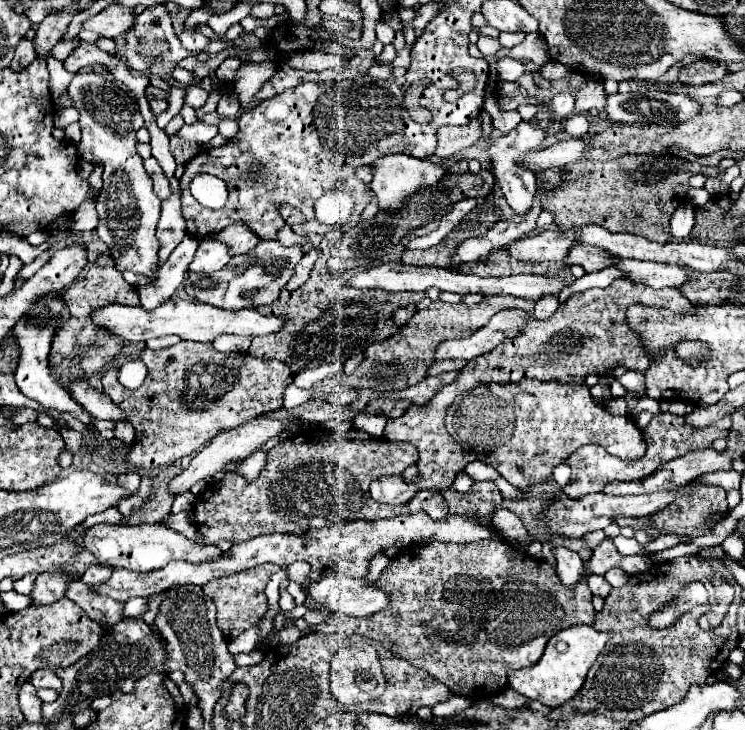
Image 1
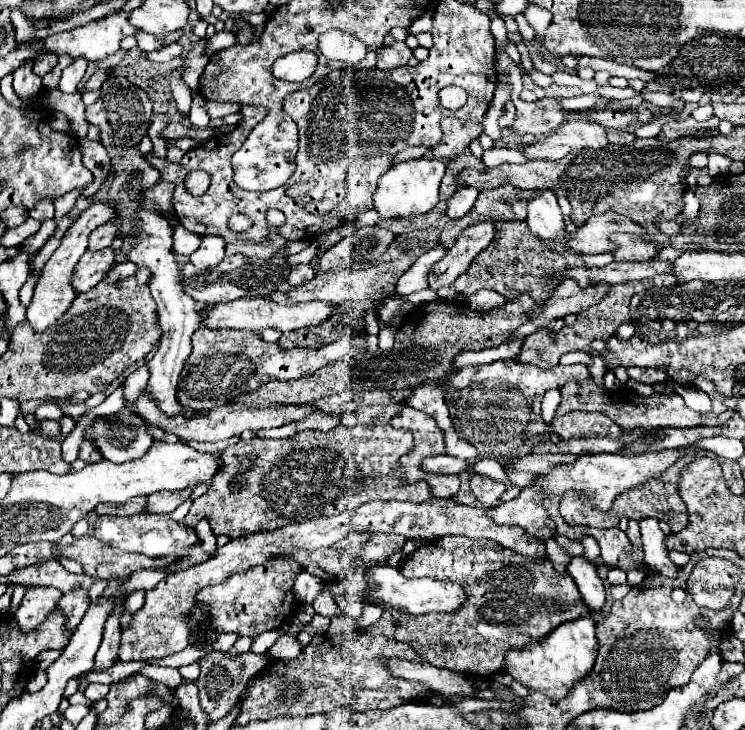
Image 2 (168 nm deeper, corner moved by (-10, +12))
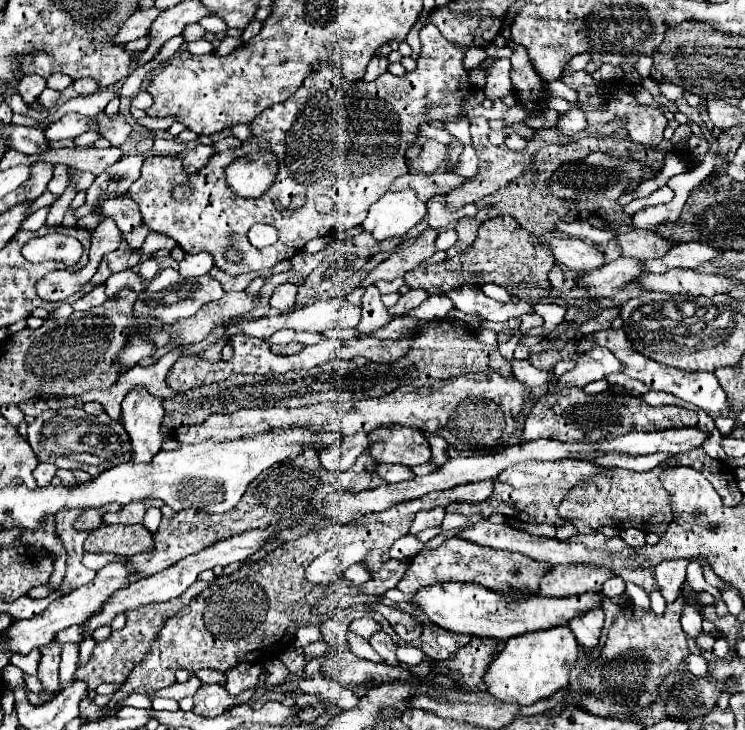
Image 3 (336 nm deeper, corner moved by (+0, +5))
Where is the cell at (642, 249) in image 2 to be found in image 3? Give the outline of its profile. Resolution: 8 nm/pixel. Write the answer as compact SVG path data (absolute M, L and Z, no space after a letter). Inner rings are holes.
M683 243L683 245L671 247L671 251L667 251L659 259L645 259L643 267L649 273L665 273L673 267L691 269L715 257L717 257L717 251L713 251L713 247L705 247L703 243Z

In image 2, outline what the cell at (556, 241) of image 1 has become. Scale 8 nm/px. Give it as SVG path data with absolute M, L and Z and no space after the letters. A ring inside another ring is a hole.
M605 212L593 216L585 226L577 228L573 240L569 240L569 248L577 254L599 254L613 252L615 244L611 244L611 234L615 232L631 232L645 234L645 228L627 220L627 216L615 216L615 212Z

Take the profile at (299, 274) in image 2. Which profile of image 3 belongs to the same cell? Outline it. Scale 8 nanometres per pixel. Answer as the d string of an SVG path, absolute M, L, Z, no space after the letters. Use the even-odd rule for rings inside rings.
M295 283L279 285L271 295L271 305L283 313L283 311L287 311L295 305L295 295L297 295L297 285Z

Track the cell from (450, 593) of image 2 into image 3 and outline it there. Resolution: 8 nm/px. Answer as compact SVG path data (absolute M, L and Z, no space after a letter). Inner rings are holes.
M435 583L419 587L413 593L413 605L435 625L451 631L465 633L471 637L493 637L507 641L509 637L543 631L559 625L567 625L573 615L581 615L593 607L601 607L601 593L583 593L571 597L531 597L521 601L505 599L487 587L469 583Z

